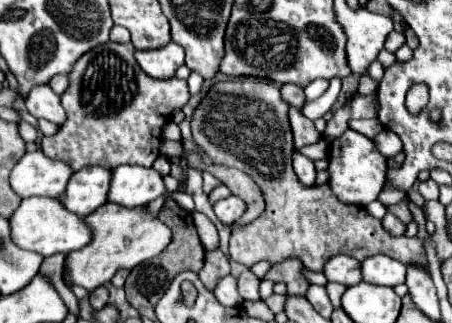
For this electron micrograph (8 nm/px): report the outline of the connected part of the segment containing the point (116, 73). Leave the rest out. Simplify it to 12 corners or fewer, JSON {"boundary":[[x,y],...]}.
{"boundary":[[133,44],[75,62],[69,118],[41,150],[73,170],[149,168],[185,80],[143,74]]}

